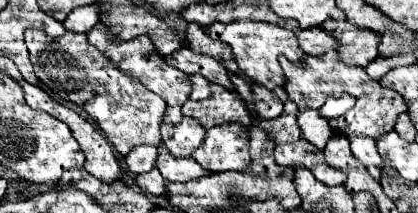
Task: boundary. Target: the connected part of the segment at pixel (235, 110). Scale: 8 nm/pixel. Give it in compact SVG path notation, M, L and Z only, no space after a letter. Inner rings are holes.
M211 84L209 98L199 102L187 100L183 104L183 116L191 116L199 120L203 128L211 128L227 122L239 122L241 126L245 126L245 130L249 130L253 124L253 116L247 112L247 106L241 100L241 96L217 84Z

